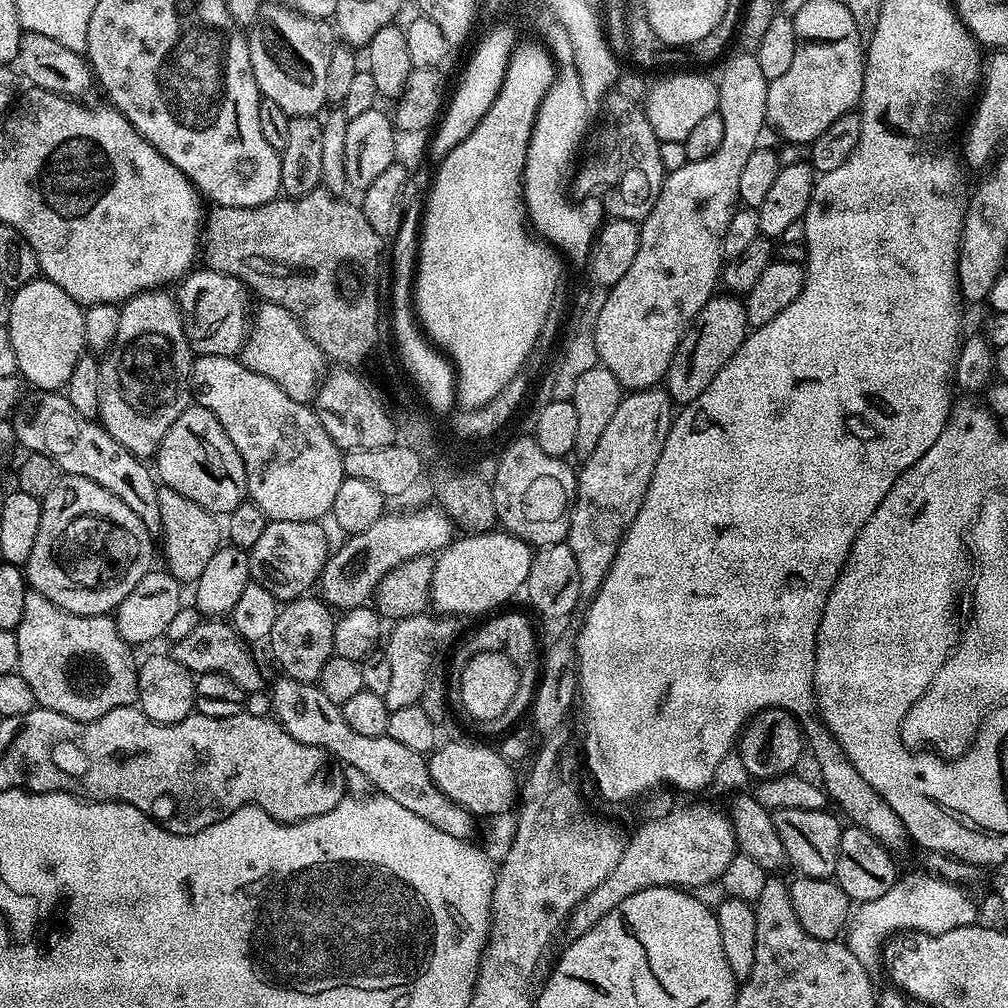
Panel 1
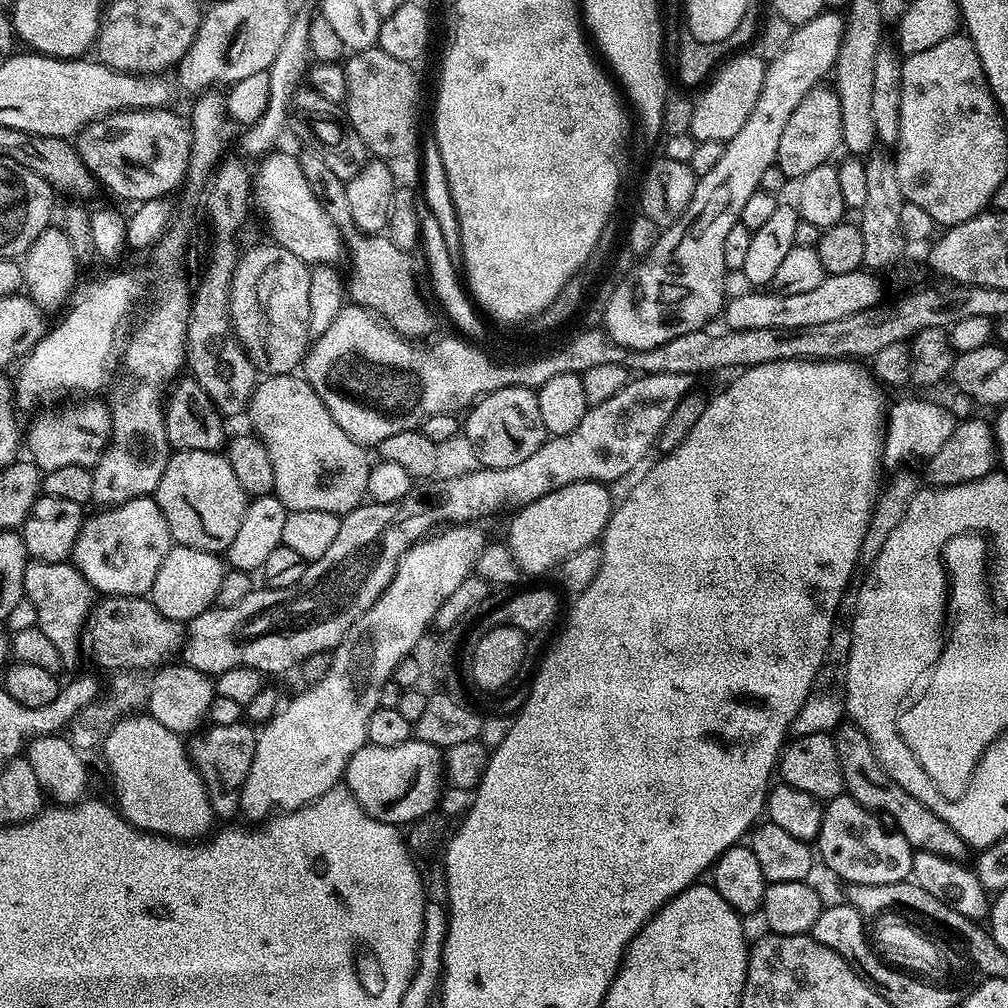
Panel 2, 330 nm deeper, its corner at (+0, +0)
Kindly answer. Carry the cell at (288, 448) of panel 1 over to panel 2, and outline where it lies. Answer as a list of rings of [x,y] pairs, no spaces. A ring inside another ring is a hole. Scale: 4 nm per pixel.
[[[265,375],[257,383],[246,412],[252,415],[251,431],[266,446],[270,466],[274,466],[272,491],[289,512],[326,510],[343,517],[365,503],[370,467],[365,445],[350,438],[330,418],[330,410],[303,375]]]

